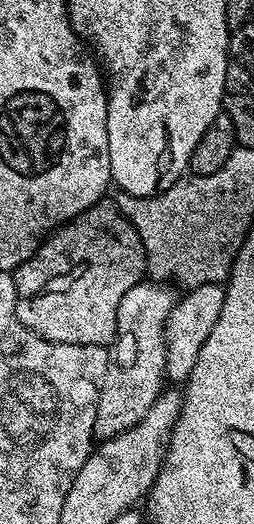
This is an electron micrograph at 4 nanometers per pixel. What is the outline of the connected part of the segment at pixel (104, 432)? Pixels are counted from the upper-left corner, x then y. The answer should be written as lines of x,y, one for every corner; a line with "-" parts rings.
142,280
119,300
116,336
106,347
107,365
98,387
94,439
105,441
121,435
143,420
165,386
165,324
177,296
172,287
157,280

